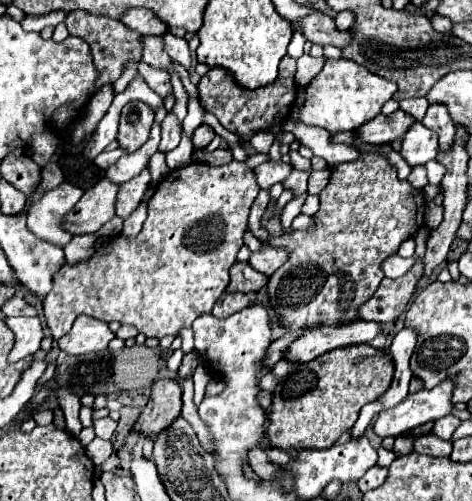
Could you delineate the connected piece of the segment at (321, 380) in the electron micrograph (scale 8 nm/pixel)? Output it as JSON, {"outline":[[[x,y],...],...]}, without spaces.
{"outline":[[[371,345],[339,347],[299,365],[273,391],[267,425],[269,447],[283,451],[329,449],[353,427],[359,409],[389,389],[393,369],[389,355]]]}

